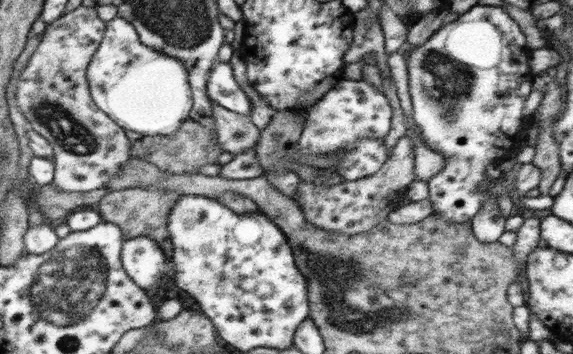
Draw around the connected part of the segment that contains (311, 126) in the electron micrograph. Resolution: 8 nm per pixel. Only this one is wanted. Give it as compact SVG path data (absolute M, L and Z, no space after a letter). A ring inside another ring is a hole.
M341 78L337 85L328 90L315 102L305 116L300 134L300 155L322 156L336 153L360 139L384 139L390 130L392 108L385 95L362 80Z

